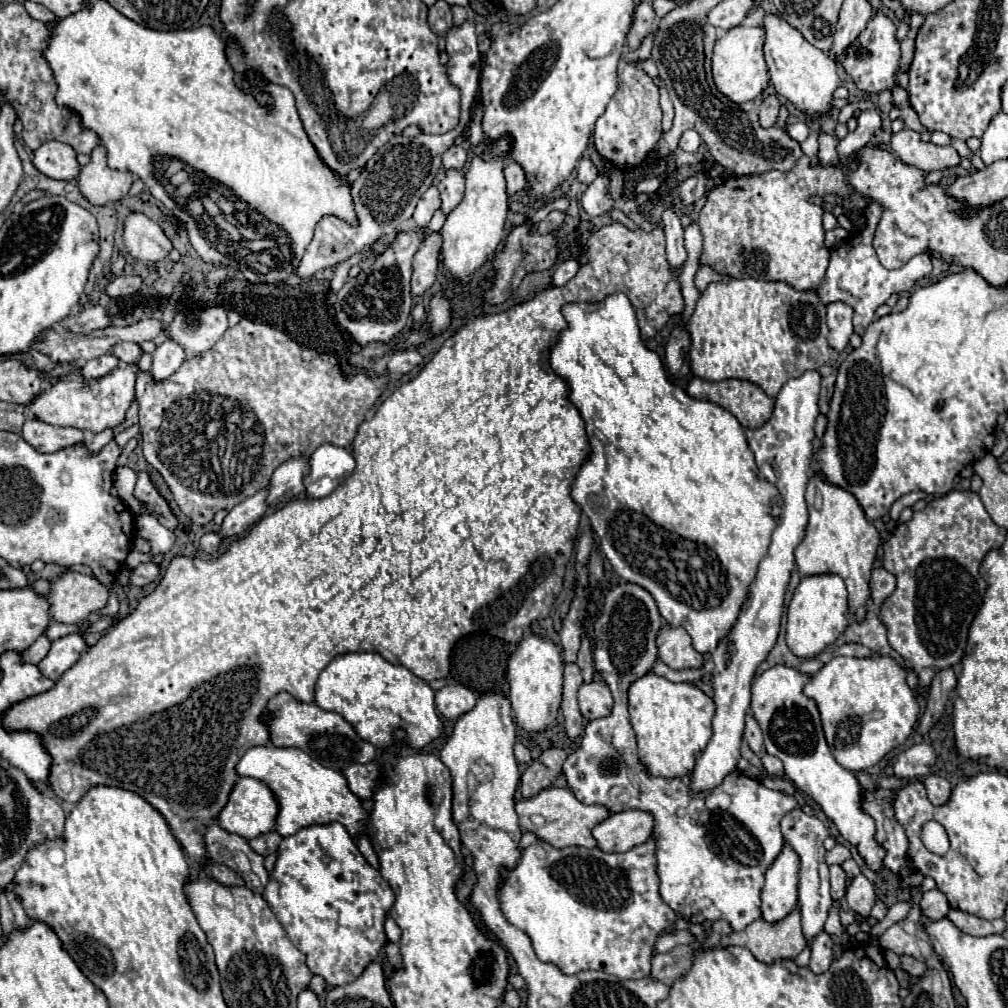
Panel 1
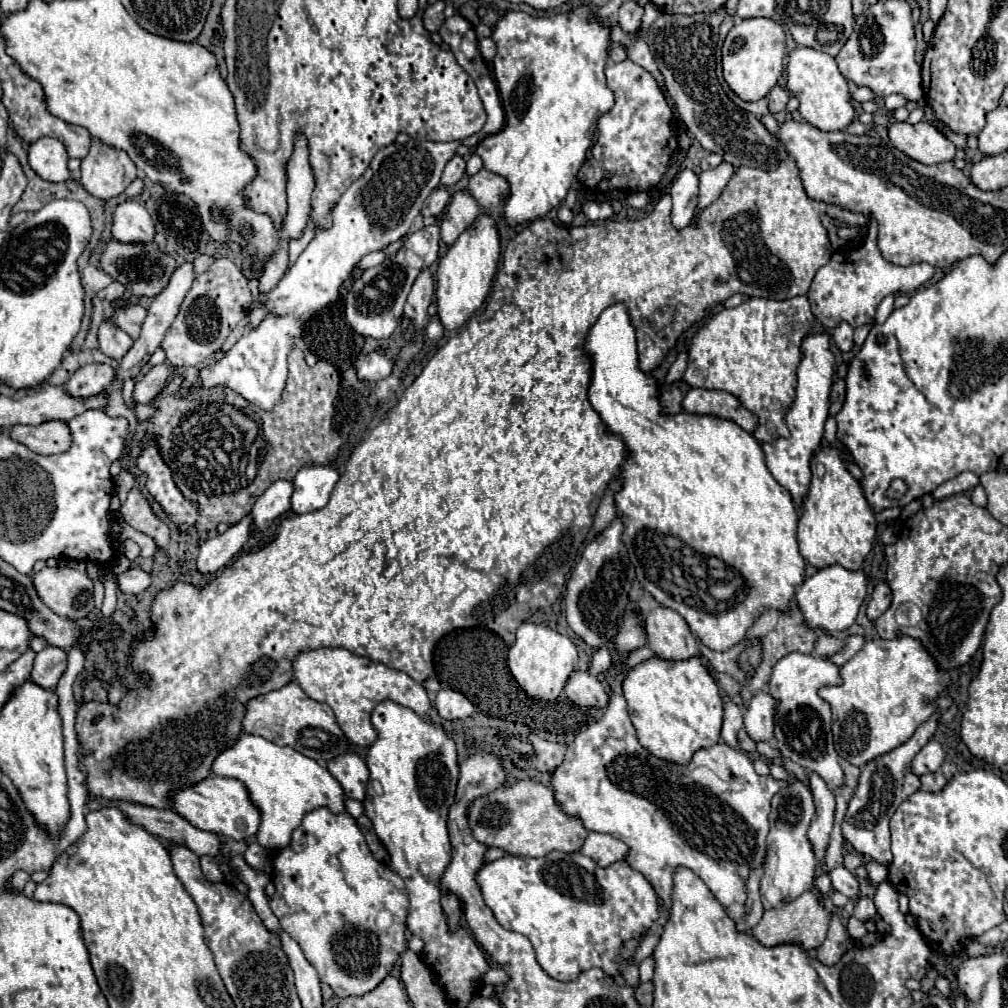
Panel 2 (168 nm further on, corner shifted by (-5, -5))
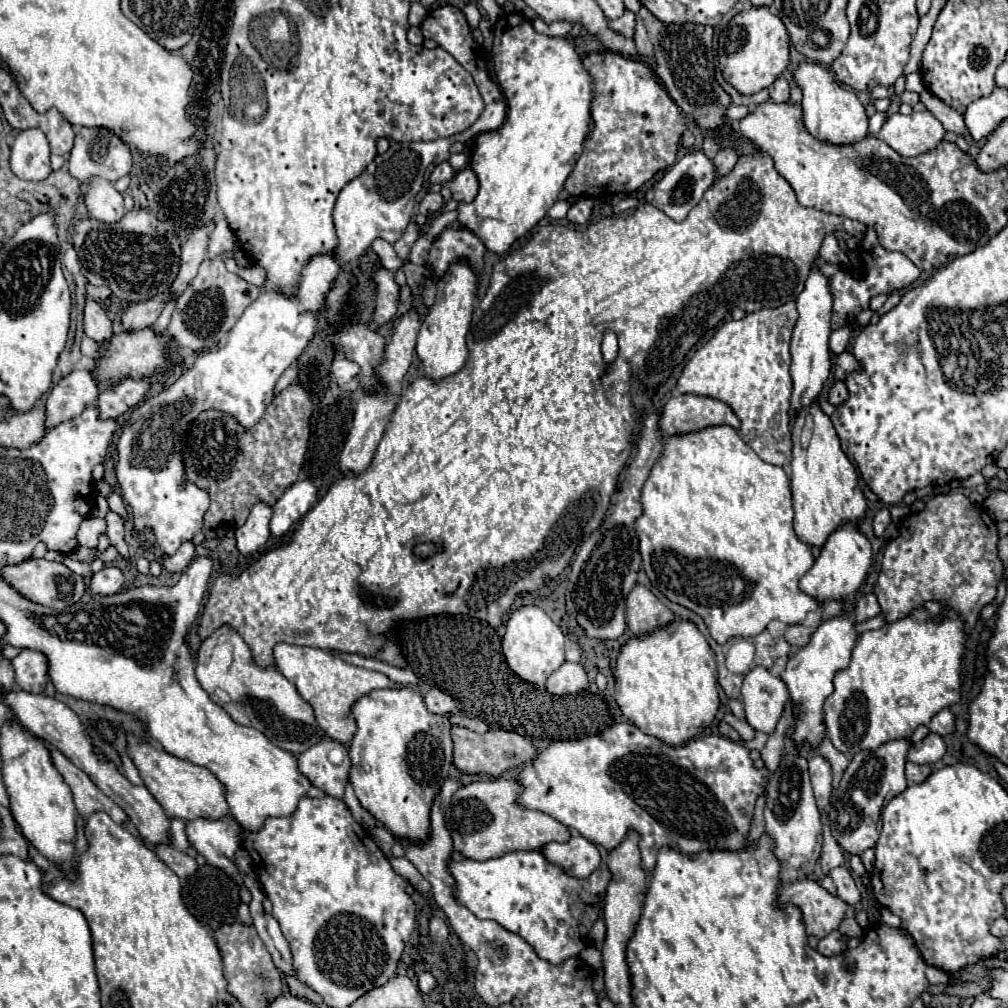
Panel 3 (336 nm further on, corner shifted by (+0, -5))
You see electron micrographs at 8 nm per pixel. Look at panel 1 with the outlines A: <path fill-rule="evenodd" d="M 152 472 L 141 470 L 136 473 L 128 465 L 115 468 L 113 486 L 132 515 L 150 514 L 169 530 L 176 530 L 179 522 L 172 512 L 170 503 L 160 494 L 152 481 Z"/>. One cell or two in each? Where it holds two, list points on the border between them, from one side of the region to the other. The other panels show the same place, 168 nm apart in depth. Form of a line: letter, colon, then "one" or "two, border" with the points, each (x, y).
A: two, border (137, 473), (133, 495), (142, 505), (143, 512)

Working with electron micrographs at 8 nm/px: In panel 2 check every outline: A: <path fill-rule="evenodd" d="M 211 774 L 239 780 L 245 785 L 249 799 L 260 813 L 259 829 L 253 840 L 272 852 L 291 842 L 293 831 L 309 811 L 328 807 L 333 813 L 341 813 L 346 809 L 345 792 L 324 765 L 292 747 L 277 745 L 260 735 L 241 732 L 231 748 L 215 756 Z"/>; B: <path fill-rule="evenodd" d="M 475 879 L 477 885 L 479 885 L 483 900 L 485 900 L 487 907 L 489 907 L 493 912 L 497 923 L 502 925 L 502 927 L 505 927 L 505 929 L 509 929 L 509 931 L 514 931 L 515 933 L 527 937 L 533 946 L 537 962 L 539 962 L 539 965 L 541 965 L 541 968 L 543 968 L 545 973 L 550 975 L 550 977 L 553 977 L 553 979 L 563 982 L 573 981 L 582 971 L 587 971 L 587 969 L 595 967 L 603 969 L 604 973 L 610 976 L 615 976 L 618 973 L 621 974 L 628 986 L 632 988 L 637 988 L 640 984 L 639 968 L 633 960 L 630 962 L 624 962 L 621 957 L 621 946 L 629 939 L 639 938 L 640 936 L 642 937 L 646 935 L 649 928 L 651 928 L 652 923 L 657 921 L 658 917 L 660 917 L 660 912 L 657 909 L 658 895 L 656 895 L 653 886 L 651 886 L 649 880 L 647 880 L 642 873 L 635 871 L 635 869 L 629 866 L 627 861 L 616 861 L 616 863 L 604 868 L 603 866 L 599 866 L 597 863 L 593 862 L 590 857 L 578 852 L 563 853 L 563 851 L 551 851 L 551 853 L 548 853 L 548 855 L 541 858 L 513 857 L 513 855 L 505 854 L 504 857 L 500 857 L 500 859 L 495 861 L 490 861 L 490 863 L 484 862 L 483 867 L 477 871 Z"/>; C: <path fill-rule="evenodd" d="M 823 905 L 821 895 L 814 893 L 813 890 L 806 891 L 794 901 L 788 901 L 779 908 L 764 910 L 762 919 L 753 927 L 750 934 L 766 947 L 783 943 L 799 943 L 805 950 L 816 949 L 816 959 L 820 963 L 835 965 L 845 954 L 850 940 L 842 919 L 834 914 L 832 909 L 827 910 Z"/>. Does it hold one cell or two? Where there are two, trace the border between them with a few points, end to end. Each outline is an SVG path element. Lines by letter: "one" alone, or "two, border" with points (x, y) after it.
A: one
B: one
C: two, border (833, 913), (824, 940), (815, 948)

